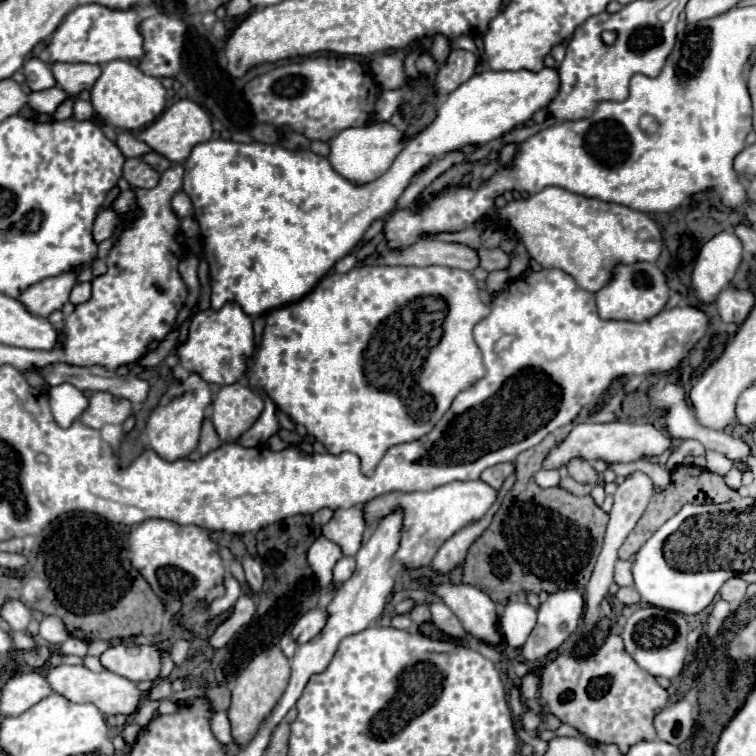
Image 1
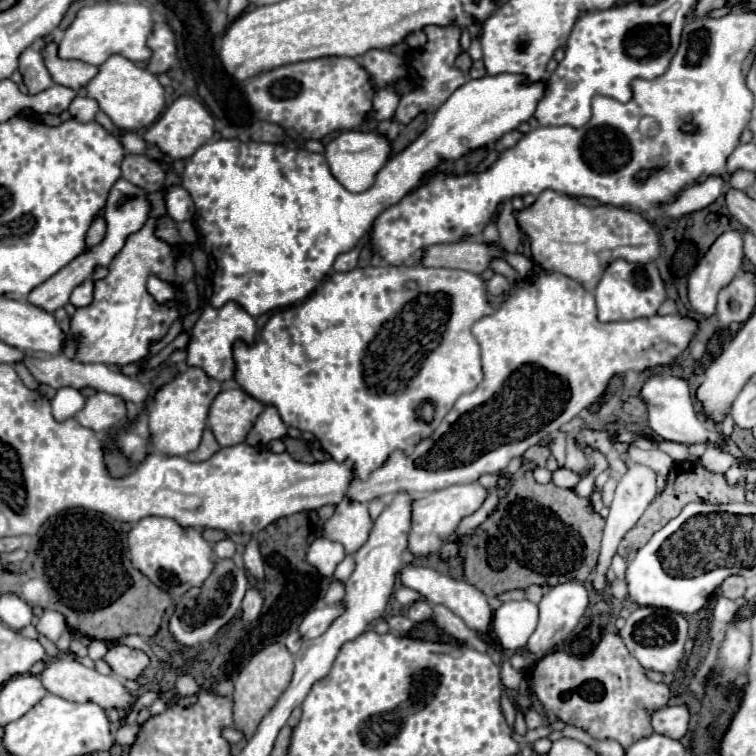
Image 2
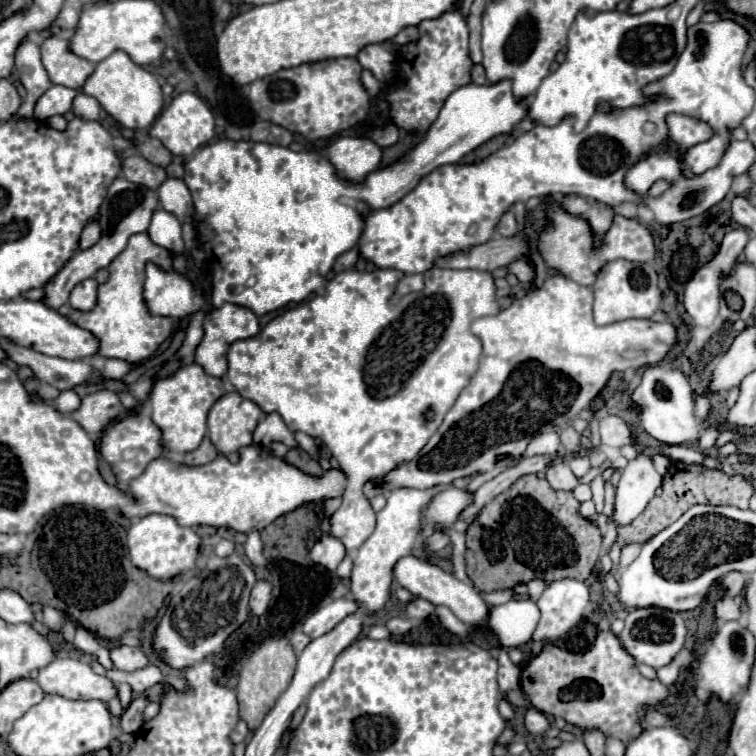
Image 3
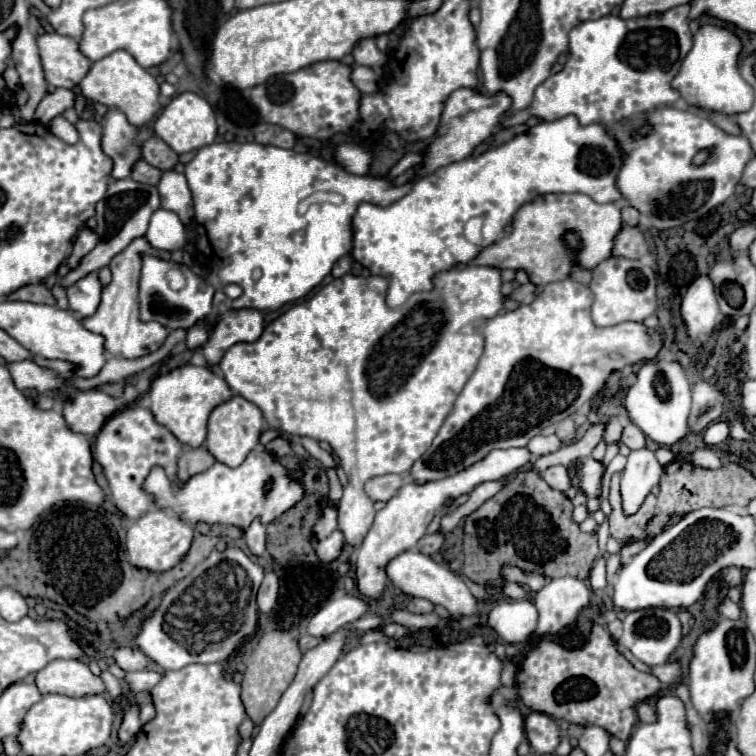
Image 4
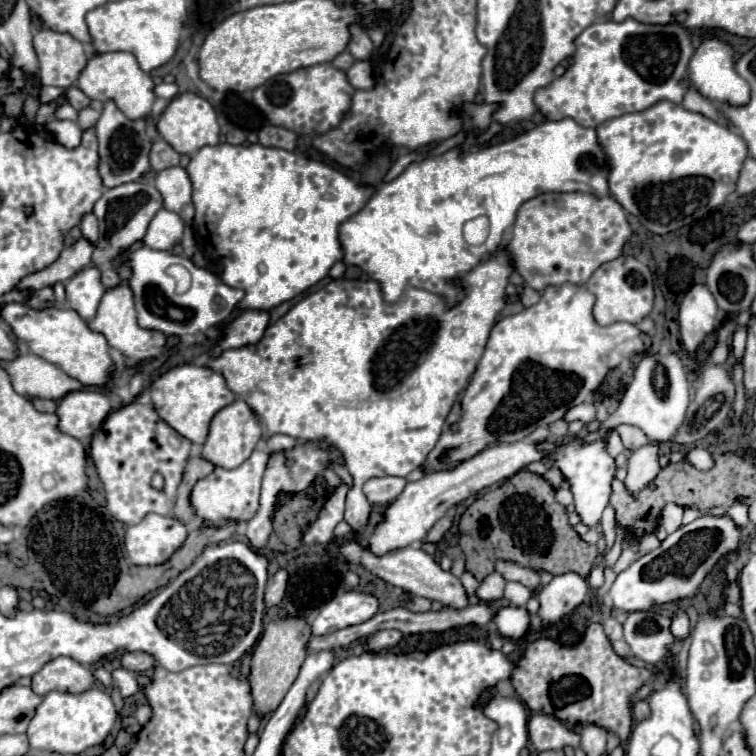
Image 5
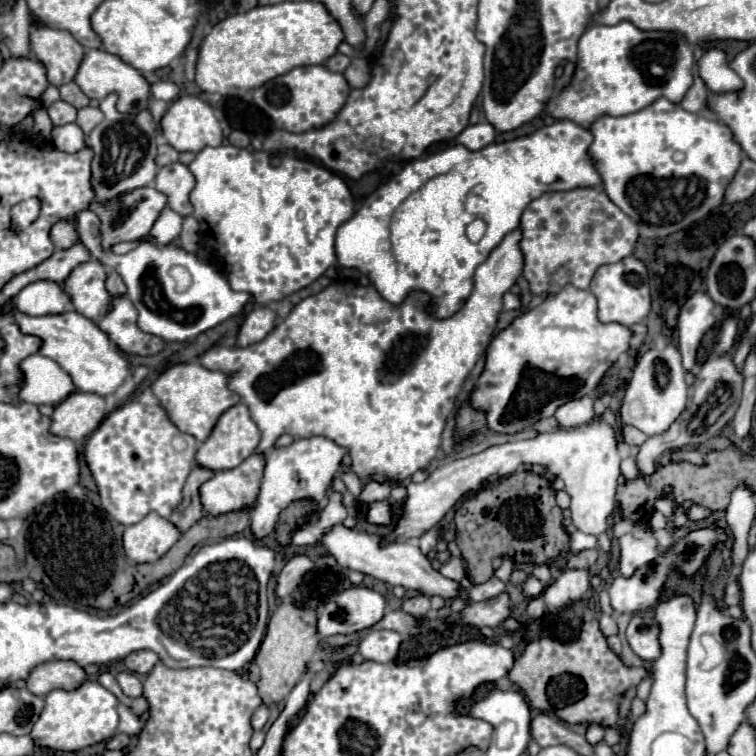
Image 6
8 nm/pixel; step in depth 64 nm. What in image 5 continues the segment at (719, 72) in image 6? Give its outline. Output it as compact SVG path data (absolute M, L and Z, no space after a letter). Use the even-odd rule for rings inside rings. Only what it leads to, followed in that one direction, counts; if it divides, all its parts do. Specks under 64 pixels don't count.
M702 36L700 46L694 50L690 62L688 62L688 74L686 74L690 86L698 90L704 98L718 104L730 104L730 106L746 106L750 102L750 86L748 82L734 70L734 48L716 36Z

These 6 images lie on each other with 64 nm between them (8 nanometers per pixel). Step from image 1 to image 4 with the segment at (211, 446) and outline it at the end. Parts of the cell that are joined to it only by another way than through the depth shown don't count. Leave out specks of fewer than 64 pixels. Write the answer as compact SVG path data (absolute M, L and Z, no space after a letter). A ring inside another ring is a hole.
M188 448L178 456L178 480L184 482L188 476L194 476L198 472L204 472L204 468L210 468L214 464L214 456L204 448Z

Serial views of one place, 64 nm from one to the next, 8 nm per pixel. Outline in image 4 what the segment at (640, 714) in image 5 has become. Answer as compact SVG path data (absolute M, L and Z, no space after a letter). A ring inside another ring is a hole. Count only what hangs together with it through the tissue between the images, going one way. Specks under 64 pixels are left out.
M642 702L642 704L638 706L638 718L640 718L640 722L654 722L654 720L656 720L654 704L650 704L650 702Z

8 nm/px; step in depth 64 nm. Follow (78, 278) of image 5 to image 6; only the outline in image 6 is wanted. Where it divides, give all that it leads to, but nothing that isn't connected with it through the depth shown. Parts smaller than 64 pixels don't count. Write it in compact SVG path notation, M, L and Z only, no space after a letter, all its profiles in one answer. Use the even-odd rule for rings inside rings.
M98 260L80 264L64 282L64 292L70 296L76 312L90 320L100 320L110 310L110 294L104 288L106 270Z

